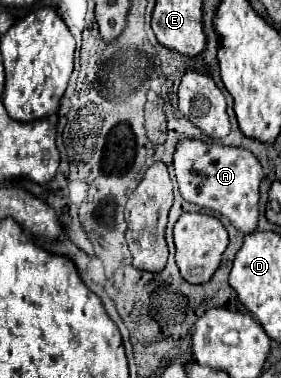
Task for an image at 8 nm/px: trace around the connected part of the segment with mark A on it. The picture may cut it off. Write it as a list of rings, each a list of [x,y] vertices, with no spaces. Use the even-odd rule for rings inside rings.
[[[180,137],[174,151],[174,175],[180,187],[180,195],[198,207],[212,209],[220,215],[226,215],[232,225],[244,235],[256,231],[258,221],[258,201],[260,201],[260,179],[262,165],[252,155],[252,151],[244,147],[222,145],[218,141],[200,141],[194,137]]]

